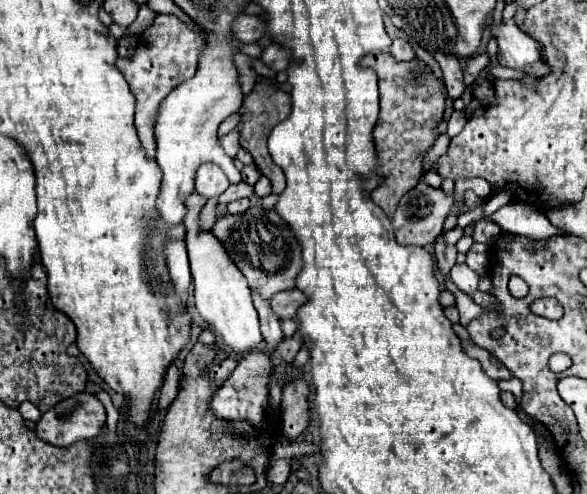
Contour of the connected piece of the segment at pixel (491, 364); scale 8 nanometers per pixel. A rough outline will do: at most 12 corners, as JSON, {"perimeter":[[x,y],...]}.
{"perimeter":[[462,342],[472,358],[494,380],[510,380],[510,372],[498,358],[474,342]]}

